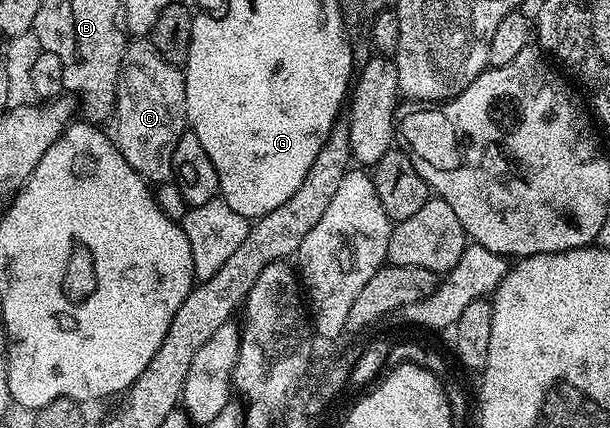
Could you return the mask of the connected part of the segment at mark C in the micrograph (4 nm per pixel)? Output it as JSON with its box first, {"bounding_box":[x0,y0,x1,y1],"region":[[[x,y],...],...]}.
{"bounding_box":[115,38,187,185],"region":[[[149,38],[130,39],[119,63],[121,74],[117,77],[115,105],[117,149],[150,185],[168,184],[173,179],[175,146],[179,146],[179,138],[187,130],[184,71],[164,60]]]}

